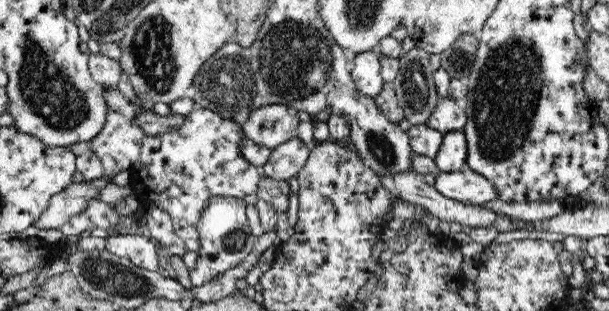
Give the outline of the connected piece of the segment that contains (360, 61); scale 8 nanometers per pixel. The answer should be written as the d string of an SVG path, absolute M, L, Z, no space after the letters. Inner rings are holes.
M364 51L359 55L350 56L350 73L356 84L357 90L365 96L375 98L379 92L381 92L381 86L383 86L384 78L381 76L381 66L378 58L377 51Z

